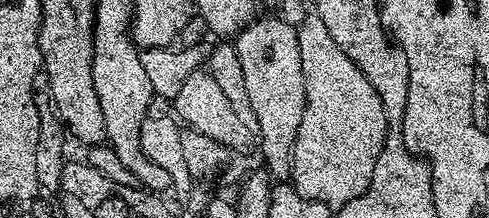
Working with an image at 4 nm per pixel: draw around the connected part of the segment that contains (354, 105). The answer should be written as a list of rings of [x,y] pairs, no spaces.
[[[307,16],[307,24],[303,24],[303,69],[305,69],[304,84],[308,93],[308,107],[306,116],[301,120],[298,136],[293,148],[293,158],[296,163],[296,179],[299,189],[305,195],[316,193],[316,179],[324,179],[330,185],[344,187],[344,199],[347,202],[357,198],[368,188],[372,180],[373,168],[387,138],[387,115],[383,113],[381,98],[377,90],[369,82],[365,74],[361,74],[359,67],[333,42],[325,24],[319,24],[315,16]]]

